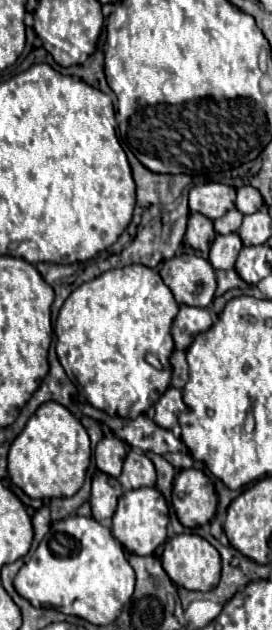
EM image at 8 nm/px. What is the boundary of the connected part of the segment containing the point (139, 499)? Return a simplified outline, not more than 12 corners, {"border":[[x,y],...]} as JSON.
{"border":[[157,488],[119,498],[111,532],[131,554],[165,544],[169,506]]}

